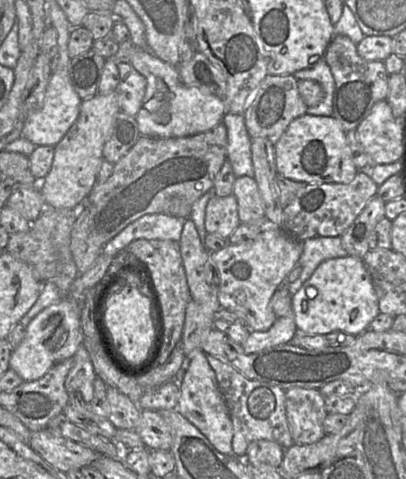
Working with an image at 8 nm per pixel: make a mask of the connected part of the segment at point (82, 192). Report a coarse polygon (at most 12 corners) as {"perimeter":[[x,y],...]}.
{"perimeter":[[115,93],[82,101],[36,187],[48,207],[81,207],[121,112]]}

